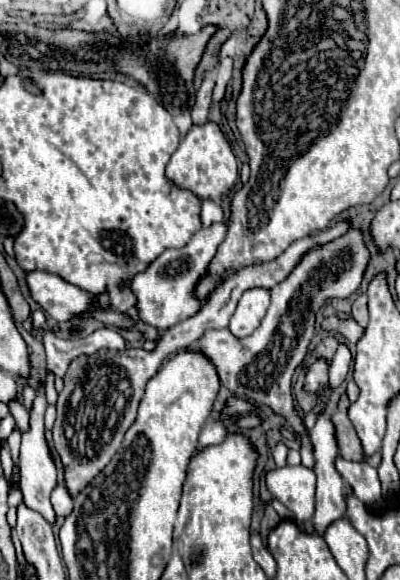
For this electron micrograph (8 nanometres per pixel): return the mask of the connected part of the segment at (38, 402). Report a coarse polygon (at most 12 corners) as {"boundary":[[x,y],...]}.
{"boundary":[[45,383],[21,435],[21,493],[49,523],[57,465],[45,441]]}

